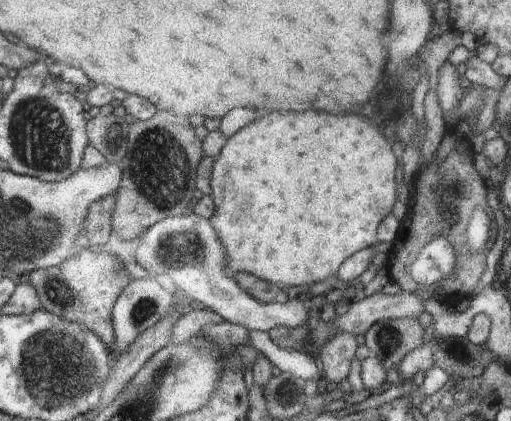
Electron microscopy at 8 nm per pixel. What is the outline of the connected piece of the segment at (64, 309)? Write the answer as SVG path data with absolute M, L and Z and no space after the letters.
M82 248L77 256L69 258L59 268L33 270L30 283L39 291L47 311L93 328L114 346L117 340L114 308L133 279L125 265L119 256L108 251L97 253Z

